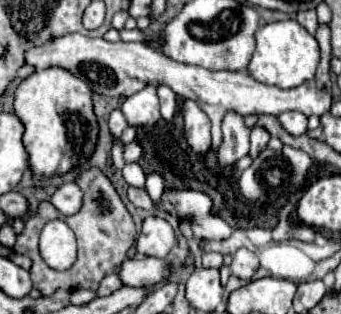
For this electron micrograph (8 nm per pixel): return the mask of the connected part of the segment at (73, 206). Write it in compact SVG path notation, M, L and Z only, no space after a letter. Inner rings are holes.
M66 182L62 186L56 188L56 192L52 194L50 202L64 214L64 216L72 216L80 210L82 206L82 190L74 184L74 182Z

